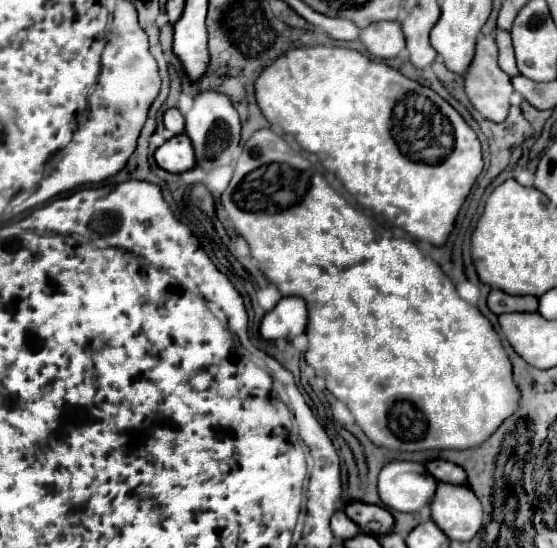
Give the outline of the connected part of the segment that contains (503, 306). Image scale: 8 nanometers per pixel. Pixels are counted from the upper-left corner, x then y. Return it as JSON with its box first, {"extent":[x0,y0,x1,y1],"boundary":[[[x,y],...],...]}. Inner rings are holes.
{"extent":[487,289,539,315],"boundary":[[[493,289],[489,293],[487,305],[495,315],[513,313],[513,311],[537,311],[539,299],[533,295],[509,295],[505,291]]]}

